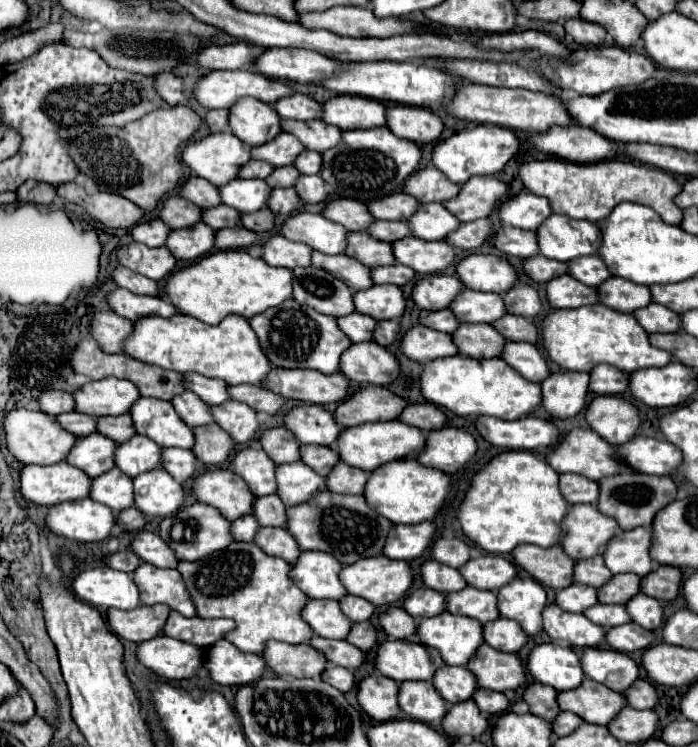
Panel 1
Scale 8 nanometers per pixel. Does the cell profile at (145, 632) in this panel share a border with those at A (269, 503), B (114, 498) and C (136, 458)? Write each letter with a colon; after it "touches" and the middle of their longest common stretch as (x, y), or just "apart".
A: apart
B: apart
C: apart

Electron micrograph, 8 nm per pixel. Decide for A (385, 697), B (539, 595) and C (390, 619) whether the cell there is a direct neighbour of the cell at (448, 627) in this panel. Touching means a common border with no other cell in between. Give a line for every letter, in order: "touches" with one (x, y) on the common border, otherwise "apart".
A: apart
B: apart
C: touches (416, 630)

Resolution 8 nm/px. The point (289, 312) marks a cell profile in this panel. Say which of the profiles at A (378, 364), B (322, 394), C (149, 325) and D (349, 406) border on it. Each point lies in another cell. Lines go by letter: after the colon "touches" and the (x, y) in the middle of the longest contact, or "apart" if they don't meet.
A: touches (340, 357)
B: touches (307, 369)
C: touches (260, 344)
D: apart

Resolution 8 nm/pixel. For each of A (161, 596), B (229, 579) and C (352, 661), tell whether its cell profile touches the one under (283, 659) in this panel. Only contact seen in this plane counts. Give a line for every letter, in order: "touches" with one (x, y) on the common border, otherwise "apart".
A: apart
B: touches (284, 642)
C: touches (319, 650)

